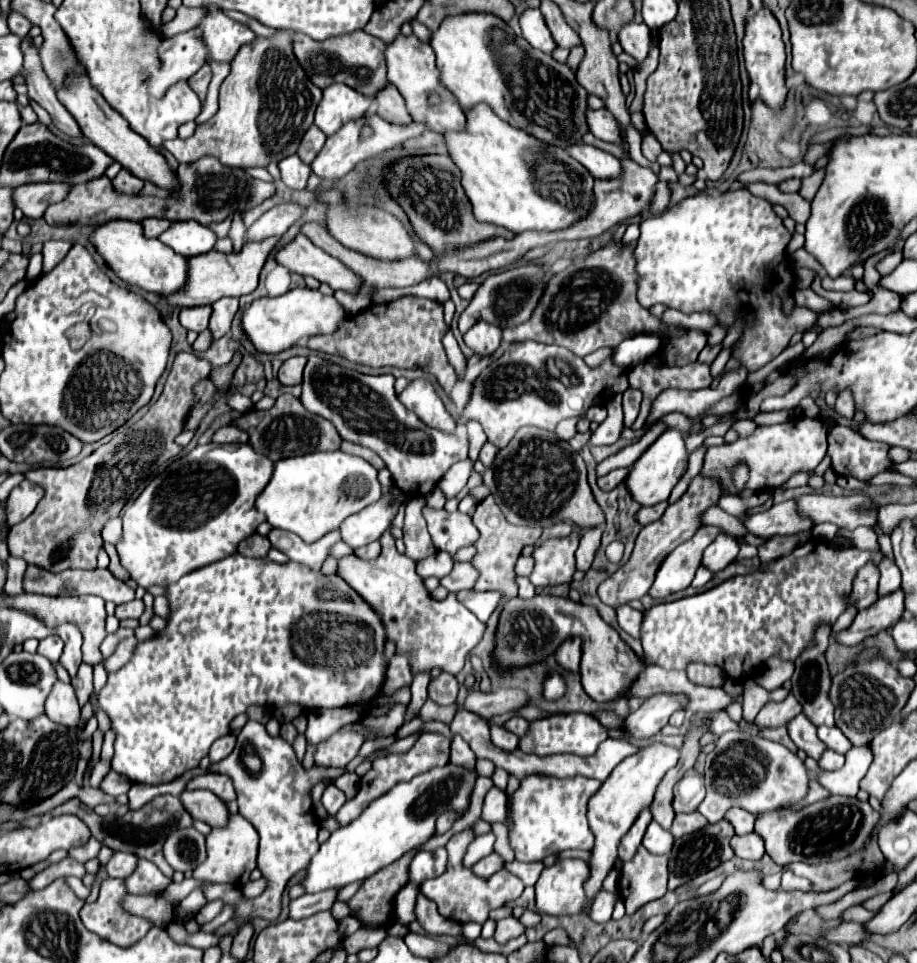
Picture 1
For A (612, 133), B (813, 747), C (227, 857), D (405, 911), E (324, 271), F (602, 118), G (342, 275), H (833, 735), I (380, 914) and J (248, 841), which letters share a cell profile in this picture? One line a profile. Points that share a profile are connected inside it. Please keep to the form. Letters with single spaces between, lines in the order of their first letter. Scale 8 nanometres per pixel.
A F
B
C J
D
E G
H
I

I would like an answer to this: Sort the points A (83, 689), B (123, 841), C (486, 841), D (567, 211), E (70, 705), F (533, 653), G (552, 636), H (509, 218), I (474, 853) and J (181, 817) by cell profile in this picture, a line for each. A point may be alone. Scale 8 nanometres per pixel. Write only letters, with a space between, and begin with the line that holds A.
A
B J
C I
D H
E
F G

